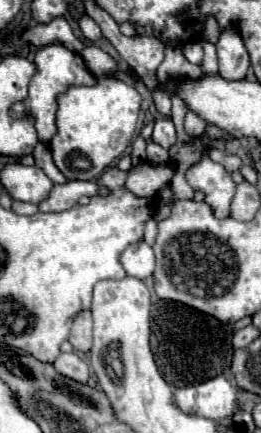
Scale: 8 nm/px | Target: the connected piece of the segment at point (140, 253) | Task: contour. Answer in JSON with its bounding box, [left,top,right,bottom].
[121,241,155,279]

